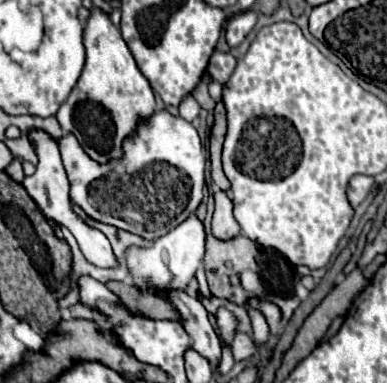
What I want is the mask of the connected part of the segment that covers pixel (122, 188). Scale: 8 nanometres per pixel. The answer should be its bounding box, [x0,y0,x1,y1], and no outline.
[59,111,205,241]

